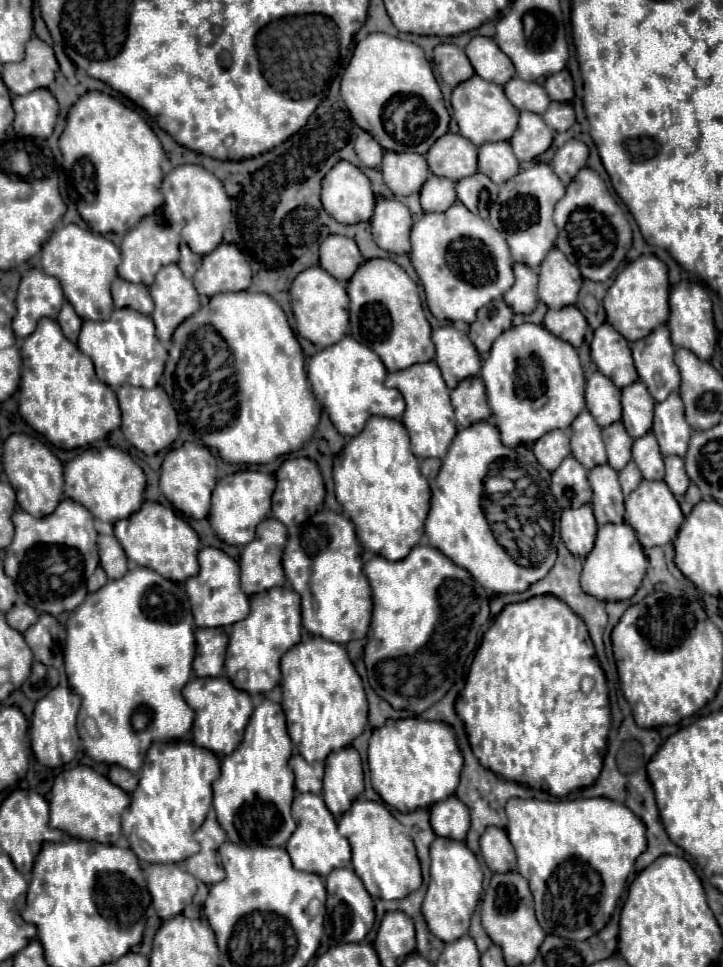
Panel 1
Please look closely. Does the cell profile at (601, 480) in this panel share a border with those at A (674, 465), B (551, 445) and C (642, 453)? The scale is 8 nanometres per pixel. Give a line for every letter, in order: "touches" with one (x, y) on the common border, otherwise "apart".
A: apart
B: apart
C: apart

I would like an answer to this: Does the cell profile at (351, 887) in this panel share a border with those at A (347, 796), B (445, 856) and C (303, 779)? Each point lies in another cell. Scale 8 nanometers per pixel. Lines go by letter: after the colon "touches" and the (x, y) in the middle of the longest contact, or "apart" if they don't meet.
A: apart
B: apart
C: apart

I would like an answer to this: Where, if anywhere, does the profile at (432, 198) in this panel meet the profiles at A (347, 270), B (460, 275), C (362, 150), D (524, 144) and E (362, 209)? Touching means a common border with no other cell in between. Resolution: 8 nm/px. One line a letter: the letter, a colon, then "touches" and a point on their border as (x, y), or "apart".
A: apart
B: touches (444, 210)
C: apart
D: apart
E: apart

